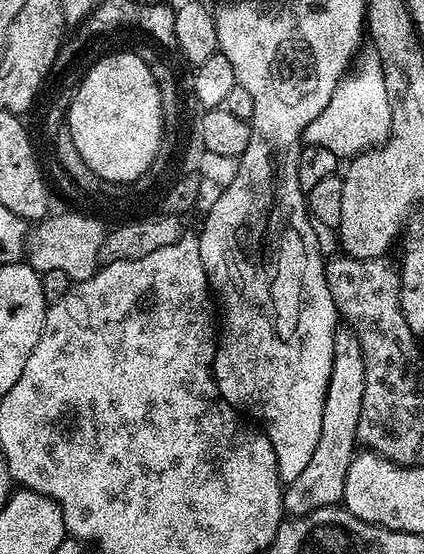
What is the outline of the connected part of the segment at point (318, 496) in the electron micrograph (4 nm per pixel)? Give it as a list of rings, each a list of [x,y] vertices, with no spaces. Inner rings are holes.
[[[341,328],[334,339],[334,363],[322,407],[322,435],[318,435],[318,447],[314,447],[310,463],[306,463],[298,479],[287,482],[283,490],[282,509],[285,514],[301,517],[319,509],[339,506],[343,502],[346,471],[358,452],[356,431],[358,415],[362,415],[362,391],[365,389],[362,347],[351,329]]]

